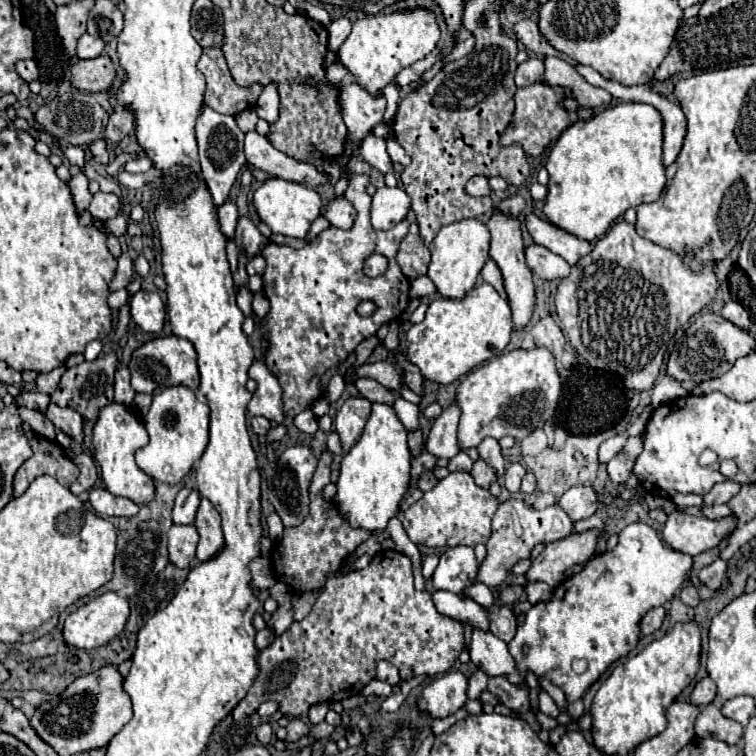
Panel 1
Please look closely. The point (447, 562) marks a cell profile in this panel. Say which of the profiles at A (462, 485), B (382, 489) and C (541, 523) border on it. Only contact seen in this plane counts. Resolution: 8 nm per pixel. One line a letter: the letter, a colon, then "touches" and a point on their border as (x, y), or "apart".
A: touches (458, 545)
B: apart
C: touches (477, 572)

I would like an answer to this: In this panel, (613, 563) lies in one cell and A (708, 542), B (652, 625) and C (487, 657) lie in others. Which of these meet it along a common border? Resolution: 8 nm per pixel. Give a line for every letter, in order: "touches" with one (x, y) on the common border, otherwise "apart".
A: touches (671, 547)
B: touches (645, 613)
C: touches (514, 661)

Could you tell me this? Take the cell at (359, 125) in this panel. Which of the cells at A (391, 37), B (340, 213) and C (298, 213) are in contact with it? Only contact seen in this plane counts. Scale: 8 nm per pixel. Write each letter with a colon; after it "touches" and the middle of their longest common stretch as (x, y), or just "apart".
A: touches (366, 89)
B: apart
C: apart

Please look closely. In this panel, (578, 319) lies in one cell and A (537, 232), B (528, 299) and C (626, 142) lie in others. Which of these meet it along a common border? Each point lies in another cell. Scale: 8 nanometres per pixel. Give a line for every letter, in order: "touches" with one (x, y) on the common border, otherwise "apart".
A: touches (584, 255)
B: apart
C: touches (607, 230)

